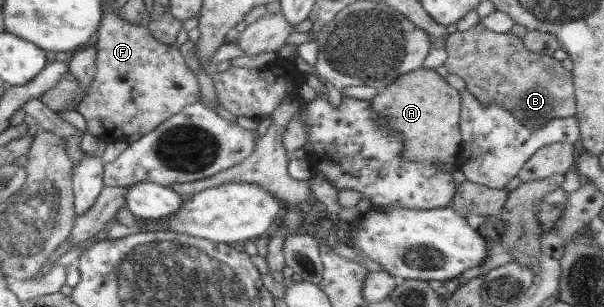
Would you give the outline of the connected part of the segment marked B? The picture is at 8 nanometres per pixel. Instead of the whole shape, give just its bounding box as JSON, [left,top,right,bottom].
[443,21,576,130]

